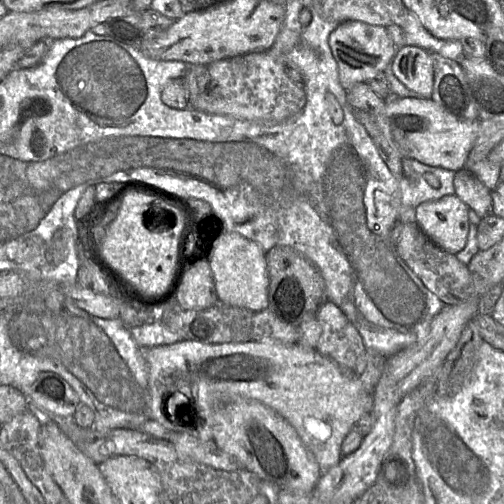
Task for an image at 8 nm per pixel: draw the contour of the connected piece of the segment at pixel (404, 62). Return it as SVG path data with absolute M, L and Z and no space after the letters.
M416 45L396 49L390 62L397 79L421 98L432 99L434 67L432 53Z

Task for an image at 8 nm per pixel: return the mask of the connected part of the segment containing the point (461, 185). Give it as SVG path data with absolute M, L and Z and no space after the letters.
M466 166L456 171L454 178L455 194L481 220L491 212L490 190Z

